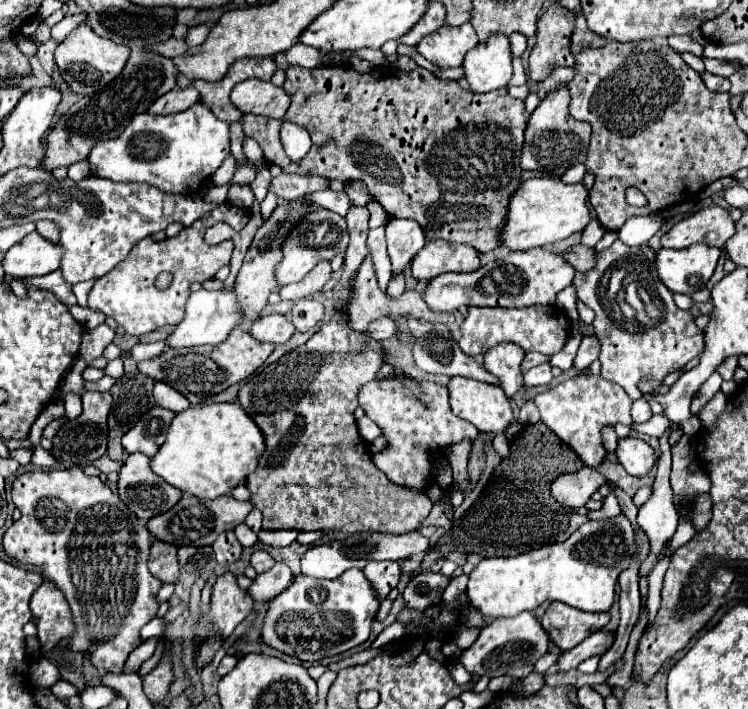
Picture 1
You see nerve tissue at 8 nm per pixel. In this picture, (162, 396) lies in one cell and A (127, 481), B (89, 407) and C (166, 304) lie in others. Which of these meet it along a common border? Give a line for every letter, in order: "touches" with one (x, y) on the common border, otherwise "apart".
A: apart
B: apart
C: apart

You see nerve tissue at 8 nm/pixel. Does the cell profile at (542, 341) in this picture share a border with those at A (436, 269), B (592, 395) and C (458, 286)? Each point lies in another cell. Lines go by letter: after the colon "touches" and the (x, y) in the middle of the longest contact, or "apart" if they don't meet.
A: apart
B: apart
C: touches (511, 307)

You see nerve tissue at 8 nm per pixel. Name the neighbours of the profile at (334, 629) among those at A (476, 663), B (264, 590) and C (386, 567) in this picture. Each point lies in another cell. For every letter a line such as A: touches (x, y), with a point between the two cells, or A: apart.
A: apart
B: touches (282, 591)
C: touches (372, 584)

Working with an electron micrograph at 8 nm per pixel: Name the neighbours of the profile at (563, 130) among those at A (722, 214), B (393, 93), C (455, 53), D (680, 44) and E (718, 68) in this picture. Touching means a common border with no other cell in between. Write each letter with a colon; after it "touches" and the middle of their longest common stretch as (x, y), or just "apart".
A: apart
B: touches (522, 143)
C: apart
D: apart
E: apart

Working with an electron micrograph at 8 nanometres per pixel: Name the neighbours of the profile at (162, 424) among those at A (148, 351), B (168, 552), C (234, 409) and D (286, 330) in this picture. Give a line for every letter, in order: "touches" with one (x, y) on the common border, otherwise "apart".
A: apart
B: apart
C: touches (165, 437)
D: apart

